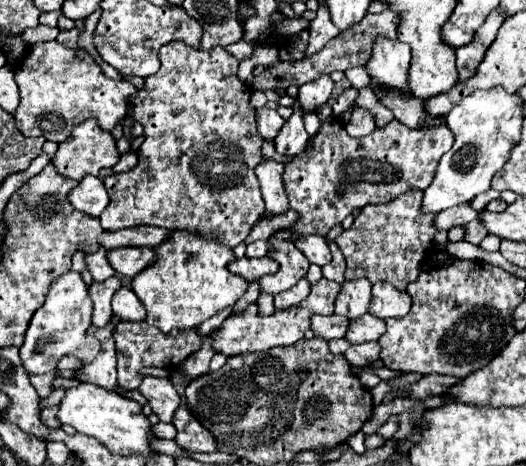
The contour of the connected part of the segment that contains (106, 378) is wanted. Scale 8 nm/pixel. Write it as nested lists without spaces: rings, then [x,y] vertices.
[[[111,320],[111,324],[103,326],[103,328],[89,328],[89,334],[95,336],[101,342],[101,352],[99,356],[91,362],[85,364],[83,370],[79,370],[79,380],[83,382],[93,382],[99,384],[107,390],[115,390],[117,386],[117,356],[115,356],[115,340],[113,340],[113,330],[115,330],[115,320]]]

